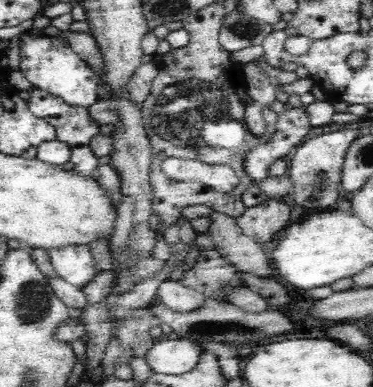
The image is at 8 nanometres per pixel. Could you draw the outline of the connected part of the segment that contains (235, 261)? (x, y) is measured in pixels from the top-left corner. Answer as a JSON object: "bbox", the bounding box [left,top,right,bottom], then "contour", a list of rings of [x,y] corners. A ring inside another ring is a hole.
{"bbox":[206,210,274,278],"contour":[[[213,210],[206,218],[211,221],[208,233],[214,241],[215,249],[238,273],[273,278],[274,270],[269,256],[253,238],[243,234],[235,217]]]}

